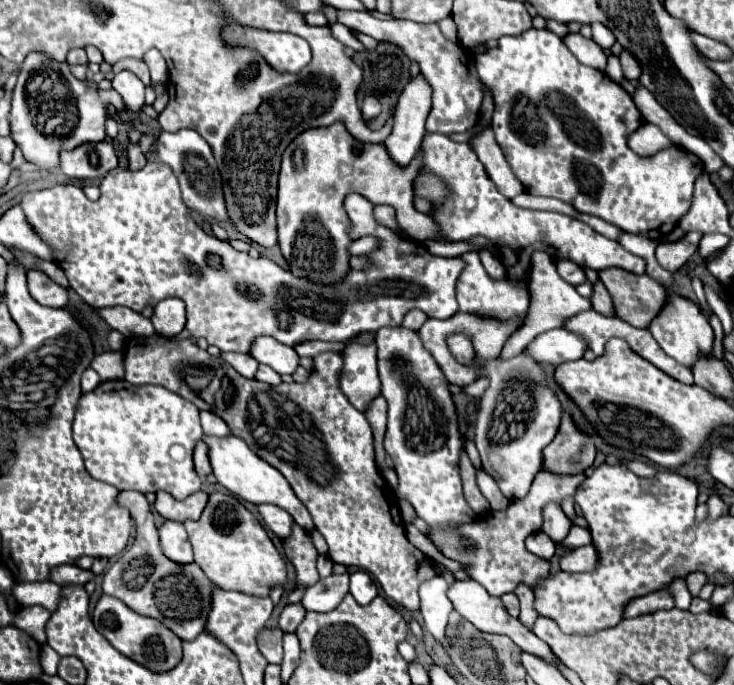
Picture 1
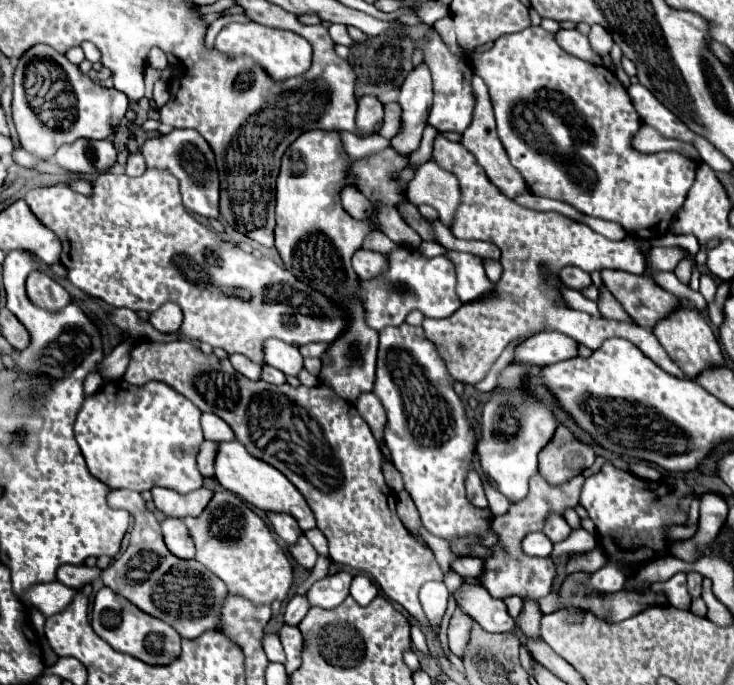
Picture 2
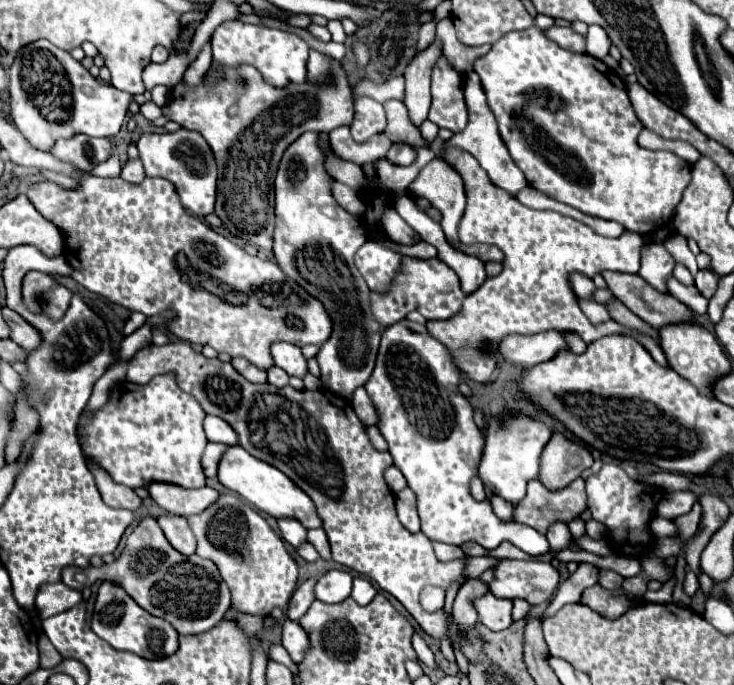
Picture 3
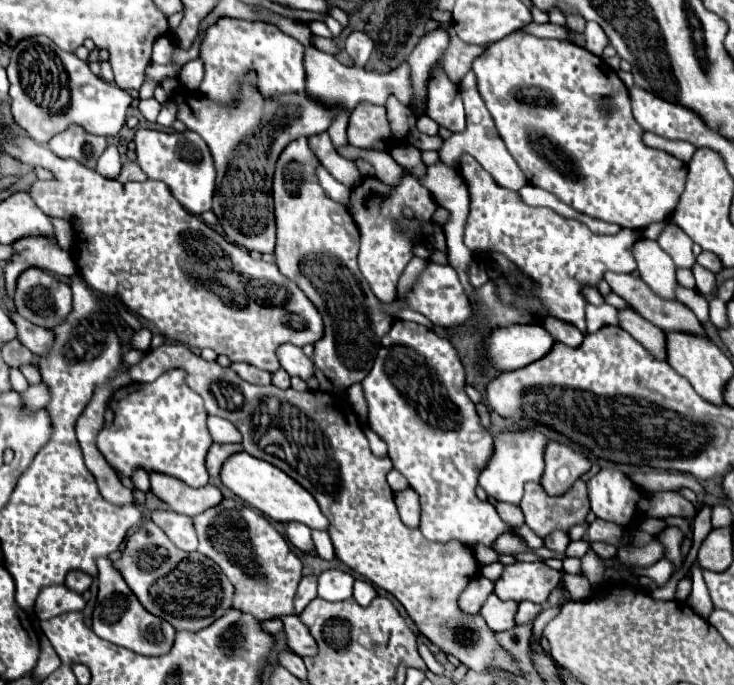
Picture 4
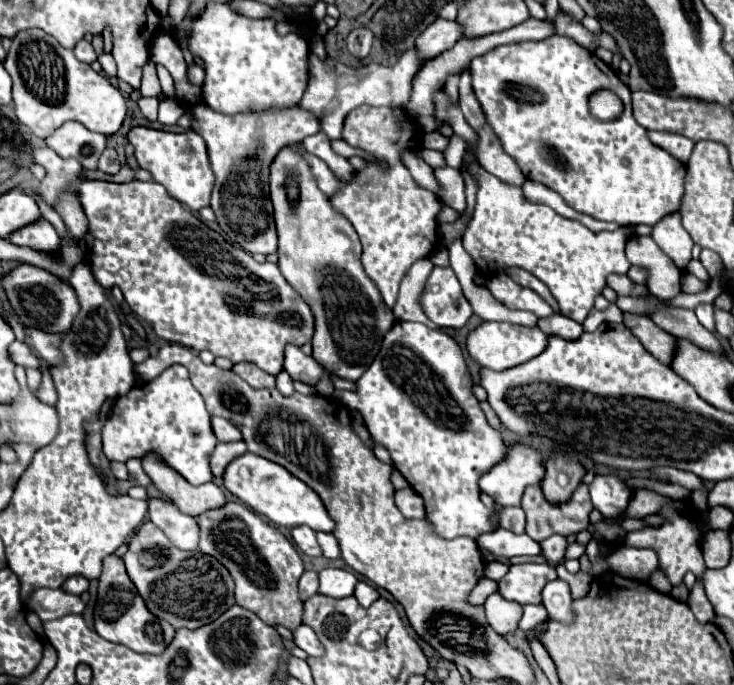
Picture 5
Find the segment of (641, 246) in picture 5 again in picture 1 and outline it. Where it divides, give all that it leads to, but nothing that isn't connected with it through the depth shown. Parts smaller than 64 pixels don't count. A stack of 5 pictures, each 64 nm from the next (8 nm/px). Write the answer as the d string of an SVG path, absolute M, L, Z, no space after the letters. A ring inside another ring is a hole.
M680 240L676 244L658 244L656 258L662 268L674 272L680 270L688 262L688 258L692 258L694 252L696 252L694 244L690 244L688 240Z

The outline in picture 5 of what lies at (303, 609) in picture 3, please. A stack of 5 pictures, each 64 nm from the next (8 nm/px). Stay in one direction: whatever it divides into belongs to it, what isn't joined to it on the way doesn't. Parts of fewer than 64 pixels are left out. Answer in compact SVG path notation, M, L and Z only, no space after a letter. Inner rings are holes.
M304 572L300 578L300 600L308 600L318 592L318 574L316 572Z

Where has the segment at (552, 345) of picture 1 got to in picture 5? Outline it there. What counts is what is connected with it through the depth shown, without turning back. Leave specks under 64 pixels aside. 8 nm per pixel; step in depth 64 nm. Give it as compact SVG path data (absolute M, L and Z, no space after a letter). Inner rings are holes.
M484 322L482 326L478 326L474 332L470 332L468 336L468 352L470 356L484 368L490 370L508 370L514 368L522 362L528 362L532 358L536 358L538 354L542 354L548 346L548 336L538 328L538 326L518 326L518 324L510 324L510 322Z

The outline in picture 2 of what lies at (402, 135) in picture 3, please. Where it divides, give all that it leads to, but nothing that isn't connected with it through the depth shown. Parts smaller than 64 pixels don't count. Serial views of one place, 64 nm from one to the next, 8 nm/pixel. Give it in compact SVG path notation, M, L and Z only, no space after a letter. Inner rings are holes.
M390 102L385 105L385 117L381 128L372 134L392 138L392 136L396 136L398 126L400 126L400 106L397 102Z

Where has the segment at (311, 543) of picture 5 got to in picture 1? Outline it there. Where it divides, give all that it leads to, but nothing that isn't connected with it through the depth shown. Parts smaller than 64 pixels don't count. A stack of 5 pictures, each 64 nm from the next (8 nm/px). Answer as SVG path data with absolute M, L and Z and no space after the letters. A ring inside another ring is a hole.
M258 504L256 508L258 508L258 512L260 512L264 524L266 524L278 538L280 538L280 536L288 536L288 532L290 532L294 520L292 520L292 516L290 516L286 510L282 510L282 508L278 508L278 506L272 506L272 504Z

